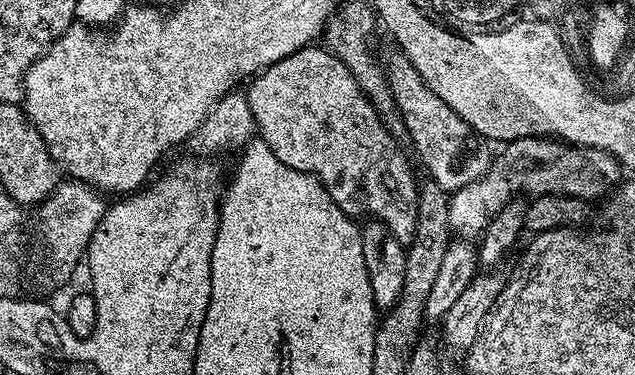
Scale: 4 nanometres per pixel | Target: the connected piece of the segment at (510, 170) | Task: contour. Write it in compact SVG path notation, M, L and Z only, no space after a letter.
M523 137L522 139L510 139L504 144L501 152L492 156L489 168L485 176L476 183L467 185L463 189L452 192L449 197L449 230L461 237L480 236L487 229L487 225L499 212L514 202L521 195L536 197L538 195L566 195L586 201L600 200L608 196L614 190L618 182L617 171L619 164L613 156L605 151L597 151L594 147L574 147L572 143L562 143L559 139L548 137Z

